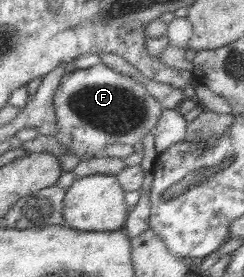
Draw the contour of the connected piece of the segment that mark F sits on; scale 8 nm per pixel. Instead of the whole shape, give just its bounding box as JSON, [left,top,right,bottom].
[54,62,164,161]

